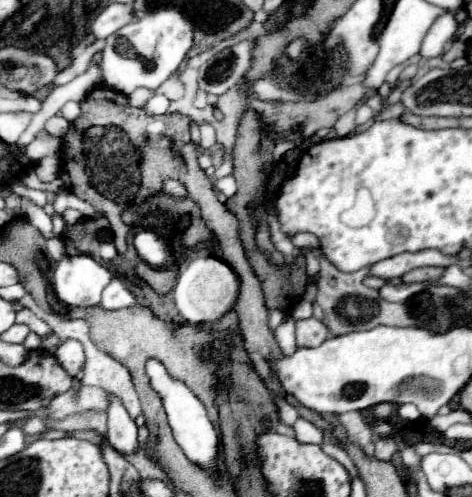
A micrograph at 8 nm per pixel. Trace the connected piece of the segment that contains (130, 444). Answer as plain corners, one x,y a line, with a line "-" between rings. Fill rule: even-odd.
108,396
108,402
110,402
110,408
108,408
108,432
106,432
108,442
120,454
136,454
136,452
140,452
142,444
138,442
134,420
128,416
124,406
120,406
118,398

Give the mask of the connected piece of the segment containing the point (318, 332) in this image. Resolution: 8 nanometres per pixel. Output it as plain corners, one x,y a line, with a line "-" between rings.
316,318
296,322
296,344
298,346
314,348
314,346
320,346
320,342
324,342
324,338
328,336
330,336
328,328

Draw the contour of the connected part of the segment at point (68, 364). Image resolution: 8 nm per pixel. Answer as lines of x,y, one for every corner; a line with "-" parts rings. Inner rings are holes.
70,339
60,344
54,356
58,363
62,364
62,368
72,376
76,376
84,368
85,355
82,346
76,340

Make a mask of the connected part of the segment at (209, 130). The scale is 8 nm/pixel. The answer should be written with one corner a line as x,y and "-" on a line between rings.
203,122
199,126
201,145
203,148
210,148
216,143
216,133
211,124

